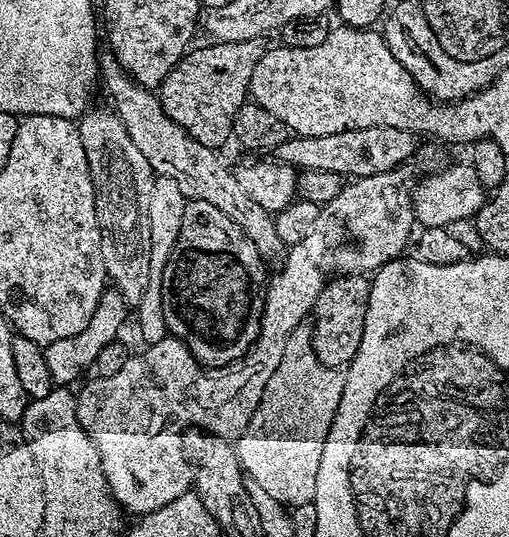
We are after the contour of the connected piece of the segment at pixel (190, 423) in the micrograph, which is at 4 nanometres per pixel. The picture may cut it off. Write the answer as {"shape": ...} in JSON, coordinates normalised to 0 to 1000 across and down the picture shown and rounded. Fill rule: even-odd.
{"shape":[[[782,313],[768,322],[686,335],[656,371],[629,384],[625,408],[601,445],[572,458],[548,495],[552,501],[536,516],[532,510],[511,575],[511,622],[470,672],[438,680],[434,687],[407,685],[377,667],[360,635],[326,624],[310,639],[285,641],[277,657],[261,655],[226,698],[181,702],[163,711],[165,726],[147,734],[149,780],[189,829],[212,911],[246,957],[301,955],[326,944],[326,937],[342,937],[342,929],[379,909],[381,873],[358,827],[358,816],[371,801],[399,803],[424,818],[462,818],[479,806],[507,758],[515,728],[523,728],[523,713],[530,713],[530,698],[538,698],[546,676],[554,676],[562,631],[607,596],[625,549],[646,521],[648,510],[637,501],[668,501],[660,505],[676,512],[715,512],[750,499],[760,486],[780,484],[792,473],[786,469],[804,462],[813,406],[806,337],[802,345],[794,320],[792,313]]]}

